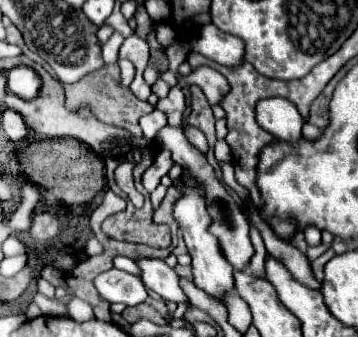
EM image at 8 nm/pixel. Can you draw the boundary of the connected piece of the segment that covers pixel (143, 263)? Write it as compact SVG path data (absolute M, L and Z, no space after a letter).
M138 258L136 260L138 268L140 268L140 276L146 284L146 288L154 290L156 294L160 294L162 298L170 300L170 302L188 302L186 294L182 292L180 284L178 284L178 276L176 272L158 258Z

